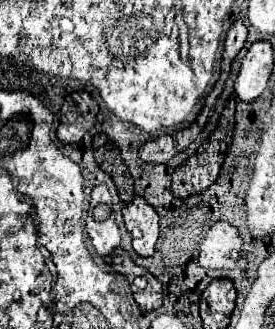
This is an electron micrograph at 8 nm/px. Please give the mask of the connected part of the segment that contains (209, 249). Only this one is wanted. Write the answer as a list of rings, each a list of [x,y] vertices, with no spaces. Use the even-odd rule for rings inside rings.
[[[228,221],[214,223],[214,231],[206,235],[200,247],[200,265],[210,269],[234,269],[242,255],[242,237]]]

